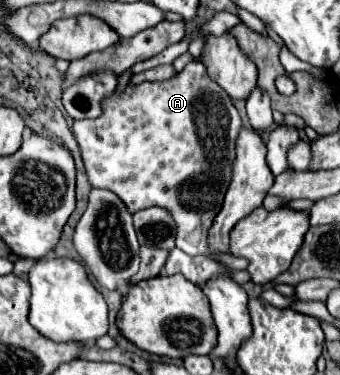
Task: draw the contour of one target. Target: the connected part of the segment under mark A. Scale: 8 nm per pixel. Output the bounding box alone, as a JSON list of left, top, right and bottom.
[72,60,246,270]

